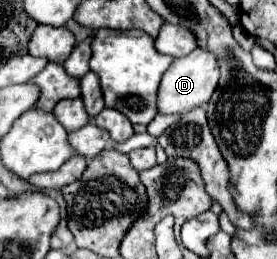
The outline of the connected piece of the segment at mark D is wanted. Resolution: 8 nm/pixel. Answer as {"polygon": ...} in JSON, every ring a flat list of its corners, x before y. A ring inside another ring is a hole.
{"polygon":[[195,48,191,54,171,62,167,72,161,78,157,94,157,112,159,114,185,114,201,104,205,104,215,92,219,82,219,66,211,52]]}

